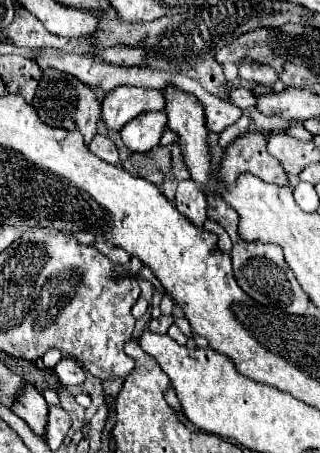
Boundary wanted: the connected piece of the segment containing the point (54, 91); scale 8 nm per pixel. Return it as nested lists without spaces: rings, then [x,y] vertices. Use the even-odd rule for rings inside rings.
[[[43,70],[35,98],[33,98],[33,108],[37,110],[39,118],[55,128],[65,128],[65,130],[79,130],[85,136],[85,142],[89,144],[93,136],[97,134],[97,122],[101,116],[101,104],[97,96],[75,76],[59,72],[59,70]]]

